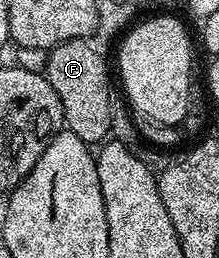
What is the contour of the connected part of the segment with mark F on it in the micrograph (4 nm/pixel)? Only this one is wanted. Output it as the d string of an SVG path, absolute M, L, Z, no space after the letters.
M81 38L63 42L48 51L48 63L43 73L62 104L64 126L70 132L74 132L74 136L78 136L78 140L89 144L103 143L111 135L108 133L112 130L112 82L108 79L108 66L99 53L103 54L91 42Z

